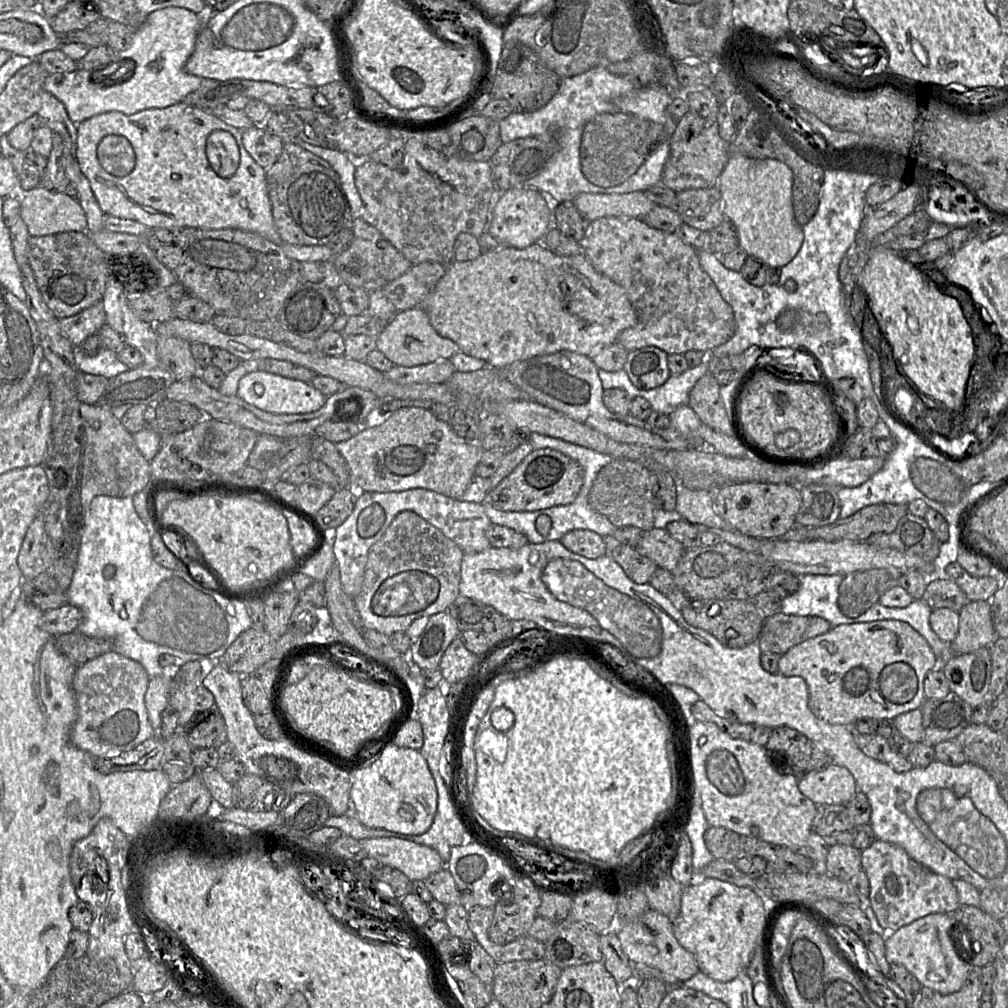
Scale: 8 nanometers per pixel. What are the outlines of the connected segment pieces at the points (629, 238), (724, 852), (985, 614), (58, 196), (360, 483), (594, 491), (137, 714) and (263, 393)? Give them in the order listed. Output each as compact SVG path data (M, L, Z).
M603 217L591 221L583 242L583 253L599 273L626 291L637 313L637 324L621 331L616 340L627 351L654 346L668 355L684 355L688 351L709 353L734 335L736 323L731 306L722 298L710 276L701 267L698 250L684 243L675 234L650 227L638 218Z
M708 827L704 842L714 859L735 861L743 854L741 835L724 827Z
M971 601L959 611L959 628L956 638L950 643L951 651L953 655L971 653L982 647L990 647L997 637L992 621L990 601Z
M43 186L22 192L19 216L27 225L30 236L45 236L68 231L87 231L86 215L80 203L65 193L52 192Z
M419 407L400 408L391 415L377 418L355 436L335 445L348 464L350 487L358 492L385 493L423 488L454 499L462 499L475 476L482 452L477 443L459 438L448 422L439 420L428 410Z
M616 458L597 474L588 495L589 505L618 527L635 526L642 531L654 527L655 510L654 475L644 464Z
M115 651L104 653L77 666L73 688L77 718L71 730L71 742L93 757L132 749L156 736L145 706L150 676L137 661Z
M253 366L239 380L237 396L250 405L274 414L311 413L319 410L326 401L326 396L311 383L262 371Z

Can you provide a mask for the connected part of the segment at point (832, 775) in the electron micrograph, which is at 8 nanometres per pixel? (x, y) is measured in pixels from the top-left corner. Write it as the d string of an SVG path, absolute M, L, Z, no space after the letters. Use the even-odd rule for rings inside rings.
M837 763L824 770L799 776L798 788L817 806L846 805L858 791L851 772Z

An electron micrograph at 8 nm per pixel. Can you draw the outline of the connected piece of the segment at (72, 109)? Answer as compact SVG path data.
M167 7L147 15L144 23L134 31L130 47L116 52L117 56L129 56L126 64L123 60L117 67L122 72L122 79L117 80L121 85L98 83L108 81L109 74L94 72L87 75L87 70L75 70L48 74L43 87L64 104L69 118L75 124L106 112L118 111L131 115L141 110L166 108L183 102L204 80L186 72L185 64L194 52L199 31L209 18L206 12L196 14L180 7Z

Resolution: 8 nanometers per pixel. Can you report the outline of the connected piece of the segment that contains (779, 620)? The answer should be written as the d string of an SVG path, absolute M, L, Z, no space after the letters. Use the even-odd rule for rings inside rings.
M777 613L767 617L757 640L762 653L783 655L807 639L824 634L832 624L819 616Z

